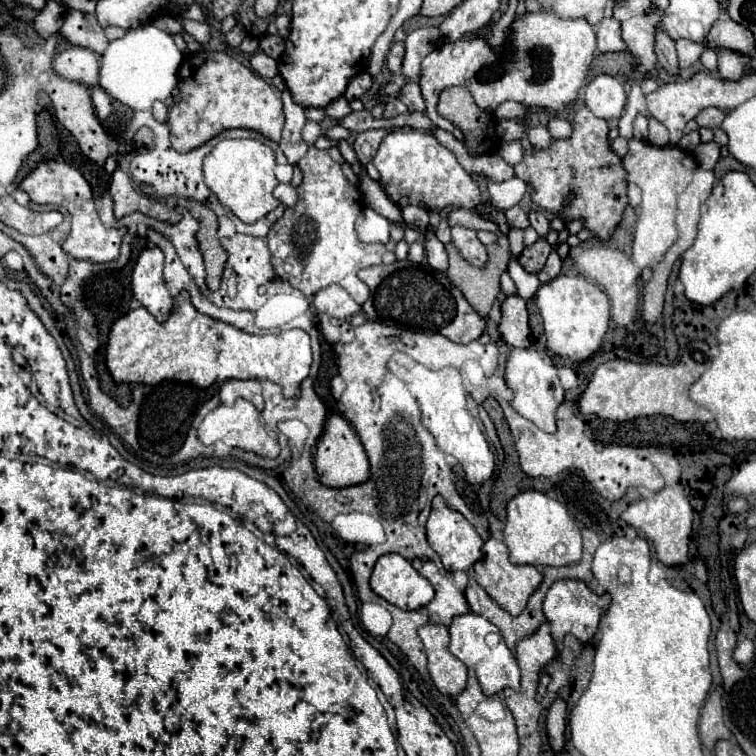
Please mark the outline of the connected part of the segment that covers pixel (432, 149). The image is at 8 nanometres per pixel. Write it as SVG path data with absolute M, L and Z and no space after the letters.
M393 132L381 142L372 163L379 171L381 187L397 207L417 205L427 211L441 211L447 205L475 211L483 203L479 187L471 175L457 163L455 155L445 149L433 135L411 132Z

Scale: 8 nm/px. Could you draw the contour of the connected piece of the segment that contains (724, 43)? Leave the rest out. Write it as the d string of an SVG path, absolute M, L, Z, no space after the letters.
M721 19L711 27L707 45L711 49L735 49L747 55L755 53L755 45L751 45L751 33L747 33L747 29L741 25L735 25L731 19Z

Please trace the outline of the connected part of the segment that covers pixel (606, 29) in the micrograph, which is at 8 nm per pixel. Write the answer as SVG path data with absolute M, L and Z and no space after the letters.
M603 19L595 25L597 33L597 53L605 51L623 51L623 39L619 37L619 21Z

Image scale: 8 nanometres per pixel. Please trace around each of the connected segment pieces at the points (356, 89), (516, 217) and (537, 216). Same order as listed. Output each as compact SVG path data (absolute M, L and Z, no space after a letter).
M361 73L361 75L355 77L355 79L351 81L351 85L347 87L345 99L347 99L347 101L359 99L361 95L365 95L365 93L369 91L369 87L371 87L371 75L369 75L369 73Z
M513 205L511 209L507 209L507 211L505 211L505 215L507 215L507 221L509 221L509 225L521 227L521 229L529 227L529 221L527 221L527 213L525 213L525 211L523 211L519 205Z
M531 209L531 227L539 233L539 237L547 237L549 231L549 221L541 211L533 211Z

